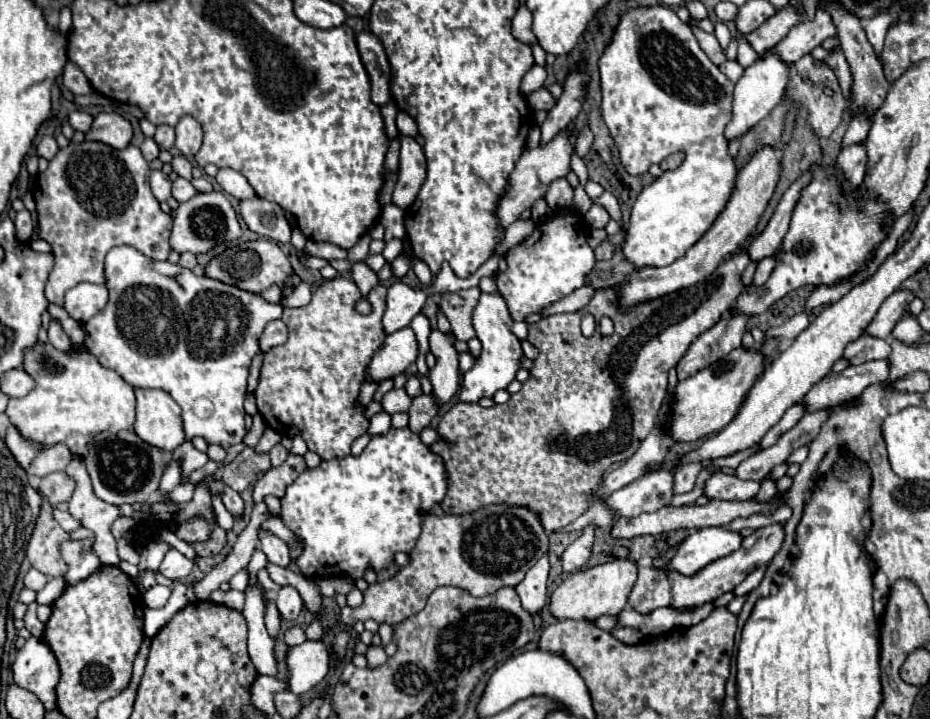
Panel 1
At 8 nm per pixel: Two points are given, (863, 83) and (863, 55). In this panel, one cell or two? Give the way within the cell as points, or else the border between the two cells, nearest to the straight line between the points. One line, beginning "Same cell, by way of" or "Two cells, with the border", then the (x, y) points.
Same cell, by way of (874, 69)

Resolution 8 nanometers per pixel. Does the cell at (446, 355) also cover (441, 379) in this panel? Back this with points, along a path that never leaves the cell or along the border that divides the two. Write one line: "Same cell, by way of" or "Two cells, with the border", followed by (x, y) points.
Same cell, by way of (443, 367)

